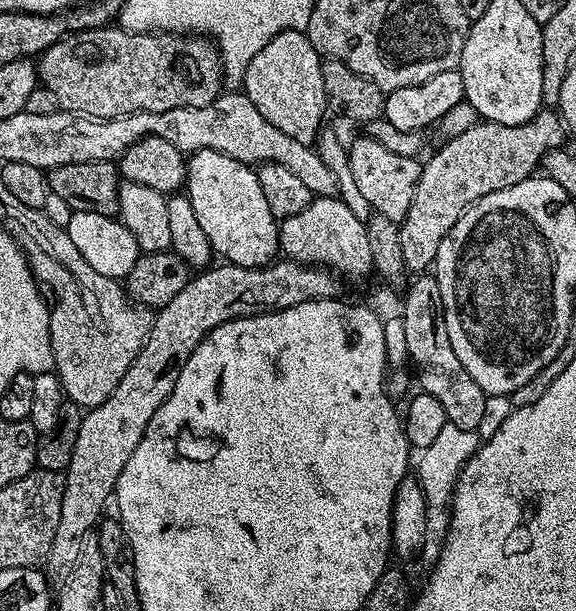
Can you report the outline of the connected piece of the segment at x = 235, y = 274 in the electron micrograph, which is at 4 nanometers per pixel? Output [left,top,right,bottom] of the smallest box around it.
[44,257,340,585]

